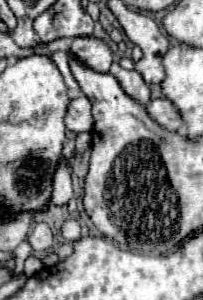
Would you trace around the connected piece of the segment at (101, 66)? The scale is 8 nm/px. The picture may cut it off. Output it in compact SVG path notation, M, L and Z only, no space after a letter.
M95 36L75 38L69 52L99 72L107 72L113 62L113 52L107 46L107 42L101 38L95 38Z

